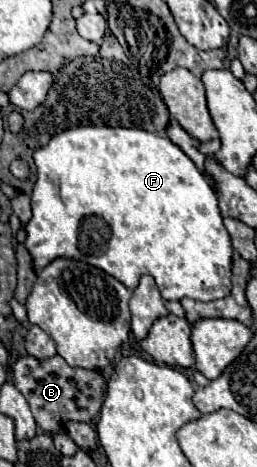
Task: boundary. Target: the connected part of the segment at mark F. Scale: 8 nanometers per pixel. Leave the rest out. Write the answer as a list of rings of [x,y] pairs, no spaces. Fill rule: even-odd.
[[[77,126],[33,150],[37,180],[31,192],[33,216],[25,224],[25,248],[39,272],[55,258],[91,264],[135,288],[143,274],[155,278],[165,300],[217,300],[231,292],[233,248],[217,206],[217,194],[185,152],[169,138],[141,128]]]

